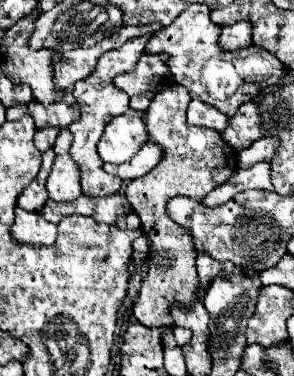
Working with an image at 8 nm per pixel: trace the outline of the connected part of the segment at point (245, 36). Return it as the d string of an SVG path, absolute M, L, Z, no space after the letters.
M237 21L233 25L223 27L219 37L219 47L223 51L235 51L251 45L251 23L249 21Z

